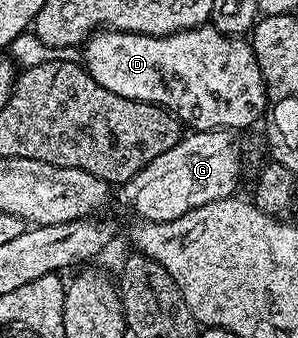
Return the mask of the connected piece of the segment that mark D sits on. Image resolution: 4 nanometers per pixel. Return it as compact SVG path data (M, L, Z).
M204 24L195 26L192 30L178 30L175 34L166 34L165 36L149 36L148 34L130 34L124 30L113 30L110 28L100 28L87 39L82 47L82 61L85 68L93 76L93 80L97 80L97 84L101 84L101 88L109 88L109 92L117 92L117 96L125 96L129 100L141 100L148 102L154 106L162 106L164 110L175 115L184 127L190 128L192 131L197 130L229 130L232 132L240 132L246 126L251 126L259 117L264 117L265 111L268 109L267 101L267 85L263 82L261 76L261 68L255 59L255 53L250 45L242 37L223 34L213 25Z

